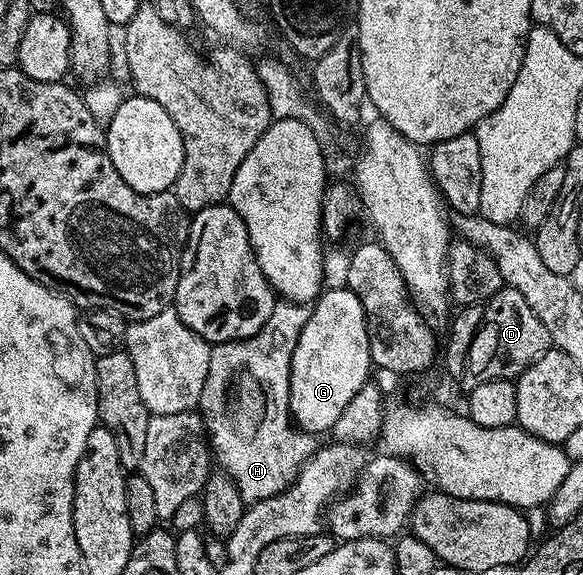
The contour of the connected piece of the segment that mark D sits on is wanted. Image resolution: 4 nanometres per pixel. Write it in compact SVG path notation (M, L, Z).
M502 287L494 297L490 297L488 301L484 302L483 308L485 314L481 320L481 326L479 331L475 331L475 339L471 339L471 347L465 356L463 382L465 381L466 390L479 387L479 383L488 381L513 381L520 377L522 371L527 367L531 367L531 363L535 363L543 354L549 352L553 344L551 335L547 335L547 327L543 327L543 323L539 323L539 315L535 315L535 311L531 311L527 299L523 299L523 295L519 295L519 291Z

